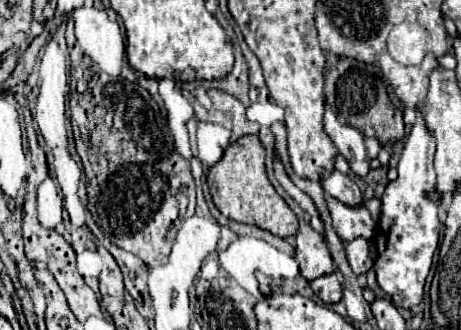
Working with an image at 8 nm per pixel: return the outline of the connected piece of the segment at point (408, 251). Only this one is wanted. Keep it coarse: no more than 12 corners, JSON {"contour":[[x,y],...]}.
{"contour":[[416,109],[374,235],[378,285],[424,299],[438,249],[436,139]]}

